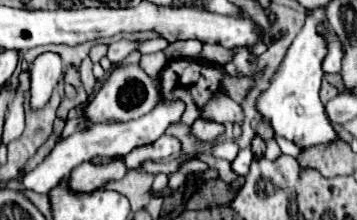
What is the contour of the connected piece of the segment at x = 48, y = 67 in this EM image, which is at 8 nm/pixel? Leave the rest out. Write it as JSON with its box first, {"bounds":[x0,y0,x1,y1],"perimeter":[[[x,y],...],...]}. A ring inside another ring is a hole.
{"bounds":[30,53,62,109],"perimeter":[[[42,53],[30,67],[30,109],[40,109],[48,103],[52,89],[60,81],[62,61],[56,53]]]}

